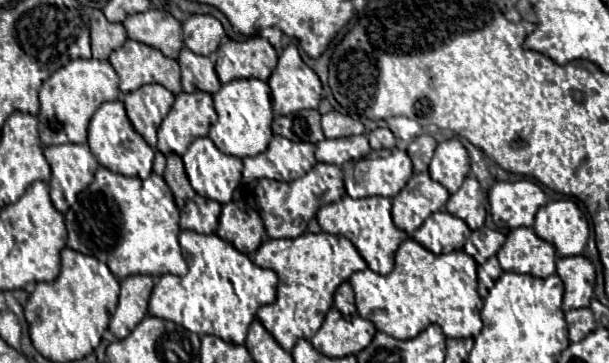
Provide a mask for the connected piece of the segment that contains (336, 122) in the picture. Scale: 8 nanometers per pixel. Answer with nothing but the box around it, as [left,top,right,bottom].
[322,112,365,138]

